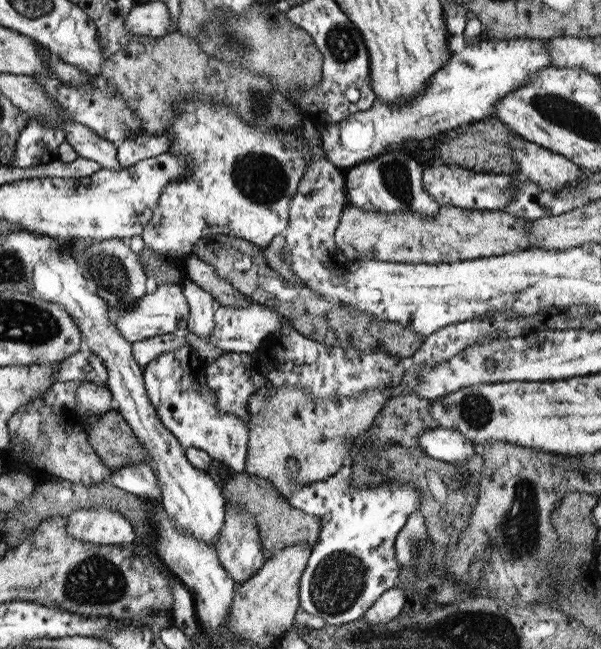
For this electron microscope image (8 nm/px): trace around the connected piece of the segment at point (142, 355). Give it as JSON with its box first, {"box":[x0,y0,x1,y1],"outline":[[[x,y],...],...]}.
{"box":[131,330,186,369],"outline":[[[173,330],[171,333],[133,342],[131,343],[131,349],[134,360],[136,360],[140,368],[144,369],[149,362],[156,360],[165,352],[170,352],[186,345],[184,332]]]}

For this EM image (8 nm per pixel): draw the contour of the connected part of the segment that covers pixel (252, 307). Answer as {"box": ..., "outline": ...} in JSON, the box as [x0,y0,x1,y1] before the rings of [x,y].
{"box":[208,302,291,353],"outline":[[[252,302],[246,307],[235,309],[227,306],[215,306],[214,329],[208,338],[218,348],[228,353],[250,353],[258,351],[259,345],[284,325],[291,324],[286,316],[278,314],[277,310]]]}

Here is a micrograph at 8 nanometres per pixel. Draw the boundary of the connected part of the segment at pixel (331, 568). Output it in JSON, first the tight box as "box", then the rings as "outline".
{"box":[289,464,420,625],"outline":[[[345,464],[337,473],[326,480],[305,482],[295,488],[289,503],[298,510],[319,518],[321,524],[318,544],[313,547],[310,558],[300,575],[299,606],[302,610],[325,620],[328,625],[340,625],[362,619],[370,608],[398,581],[399,564],[396,562],[394,539],[407,523],[407,518],[414,511],[420,511],[420,491],[412,489],[402,482],[383,482],[382,484],[363,484],[355,486],[351,482],[351,467]]]}

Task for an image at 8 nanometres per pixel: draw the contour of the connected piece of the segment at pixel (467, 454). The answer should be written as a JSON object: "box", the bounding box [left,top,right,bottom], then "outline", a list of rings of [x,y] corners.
{"box":[419,428,476,463],"outline":[[[434,428],[419,433],[420,450],[432,458],[452,463],[465,462],[475,457],[476,444],[462,432],[449,428]]]}

